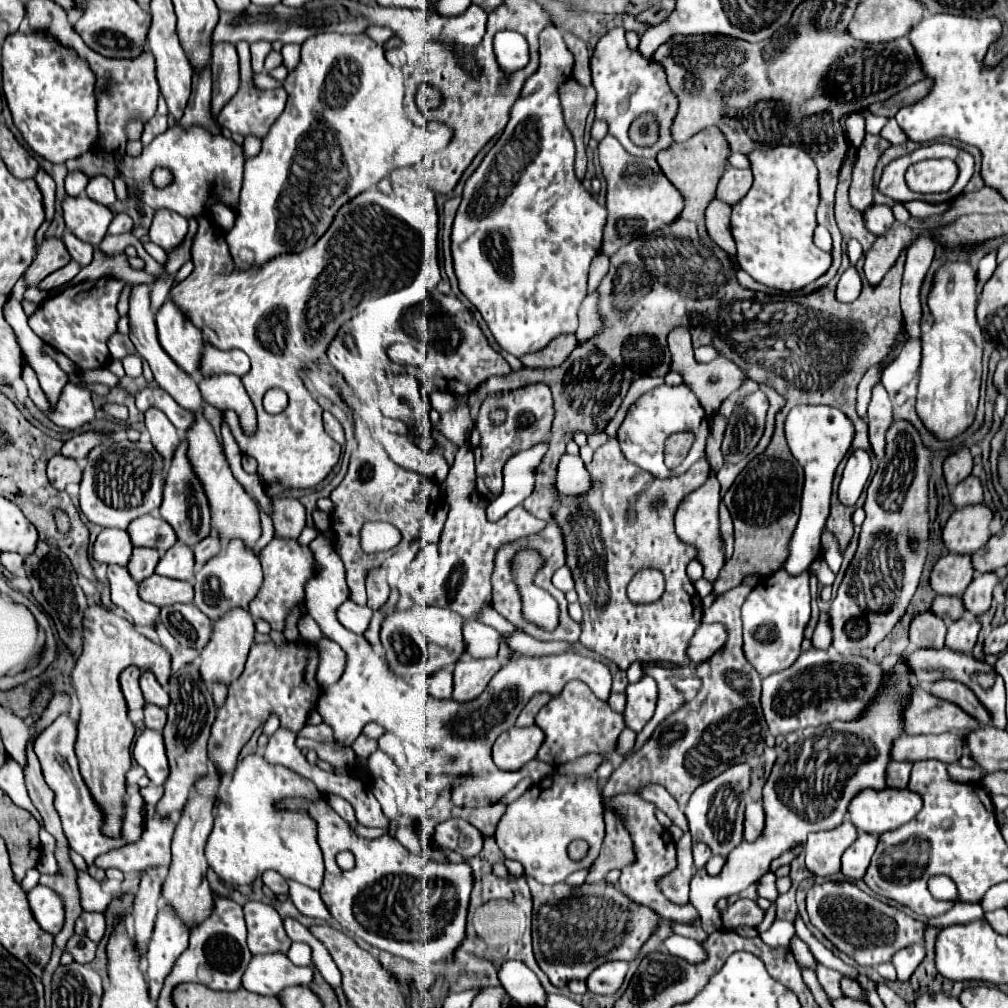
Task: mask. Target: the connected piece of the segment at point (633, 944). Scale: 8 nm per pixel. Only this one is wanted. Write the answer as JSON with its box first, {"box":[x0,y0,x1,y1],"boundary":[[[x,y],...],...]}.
{"box":[529,880,661,988],"boundary":[[[529,880],[529,888],[533,894],[533,952],[537,964],[557,988],[575,978],[585,980],[605,962],[631,962],[661,920],[653,910],[631,902],[605,880],[577,888],[567,884],[543,886]]]}

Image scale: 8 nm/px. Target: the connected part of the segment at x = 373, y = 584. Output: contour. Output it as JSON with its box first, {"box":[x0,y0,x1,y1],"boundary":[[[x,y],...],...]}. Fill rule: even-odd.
{"box":[367,566,389,610],"boundary":[[[377,566],[371,568],[367,574],[367,606],[371,606],[373,610],[377,610],[379,606],[383,606],[389,598],[389,584],[387,584],[387,568],[385,566]]]}

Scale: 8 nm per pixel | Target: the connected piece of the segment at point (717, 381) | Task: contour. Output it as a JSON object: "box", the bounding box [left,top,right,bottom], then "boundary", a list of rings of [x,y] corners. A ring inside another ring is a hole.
{"box":[681,356,745,418],"boundary":[[[717,356],[707,364],[697,364],[689,360],[681,374],[697,394],[709,418],[717,414],[721,402],[729,396],[729,392],[739,388],[745,380],[745,374],[739,370],[739,366],[723,356]]]}

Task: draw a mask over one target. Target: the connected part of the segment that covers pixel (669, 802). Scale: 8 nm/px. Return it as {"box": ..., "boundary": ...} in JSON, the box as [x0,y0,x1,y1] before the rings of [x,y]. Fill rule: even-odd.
{"box":[639,784,687,830],"boundary":[[[649,784],[639,792],[639,796],[647,802],[653,802],[659,810],[663,810],[673,820],[673,824],[677,824],[681,830],[687,830],[685,814],[679,810],[677,802],[671,798],[671,794],[665,788],[661,788],[659,784]]]}

